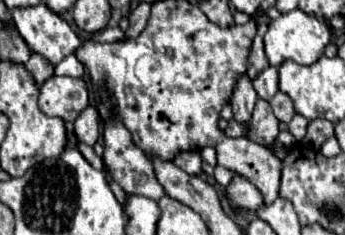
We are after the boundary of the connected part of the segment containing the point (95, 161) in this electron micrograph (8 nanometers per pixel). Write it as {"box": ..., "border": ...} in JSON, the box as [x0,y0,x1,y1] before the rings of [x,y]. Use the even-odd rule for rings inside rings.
{"box":[77,142,103,170],"border":[[[79,142],[79,144],[77,144],[77,150],[83,154],[83,158],[85,158],[93,168],[97,168],[97,170],[101,170],[101,168],[103,168],[103,160],[93,152],[93,148],[91,148],[91,146],[87,146],[87,144]]]}

